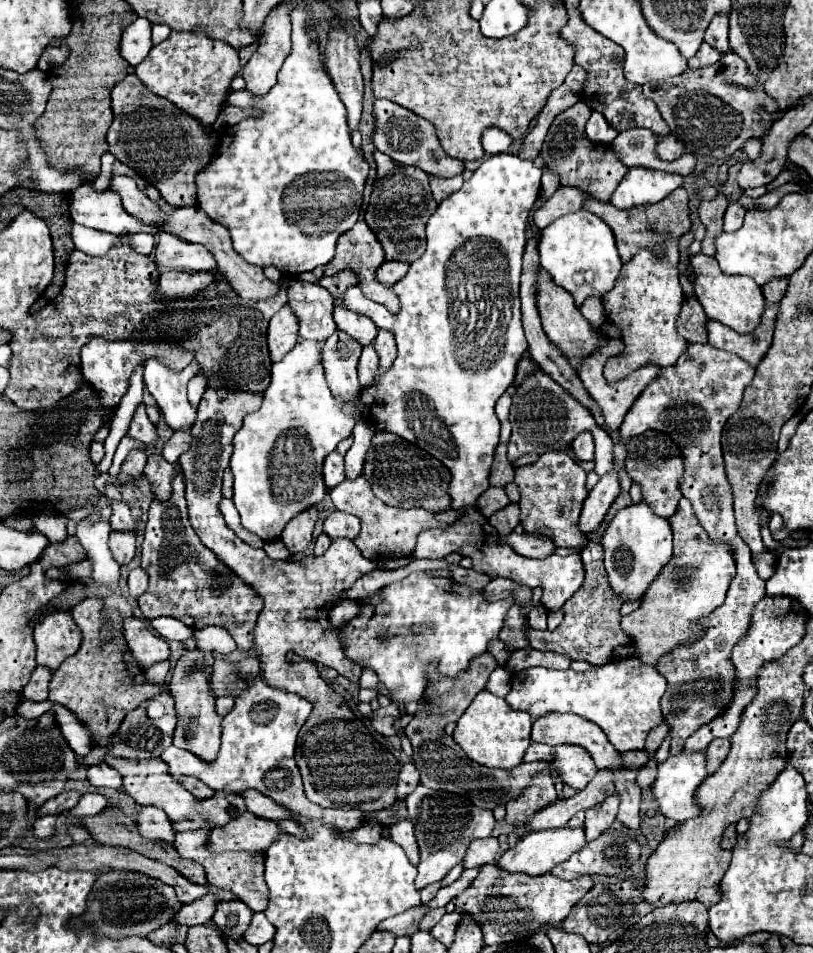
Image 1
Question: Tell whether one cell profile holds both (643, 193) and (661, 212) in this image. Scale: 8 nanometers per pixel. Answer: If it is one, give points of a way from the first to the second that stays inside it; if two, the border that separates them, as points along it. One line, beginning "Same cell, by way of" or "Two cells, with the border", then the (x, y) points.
Two cells, with the border (611, 202), (618, 209), (628, 210), (637, 206), (659, 203), (666, 199), (667, 196), (670, 196), (676, 189), (683, 188)

